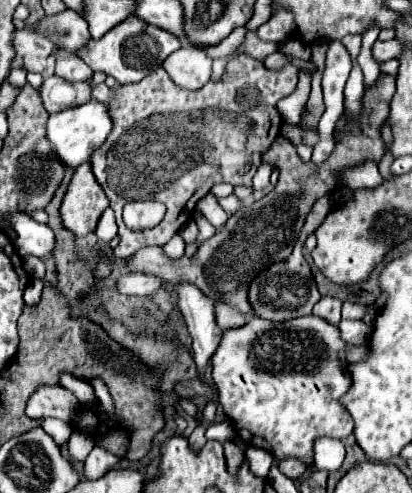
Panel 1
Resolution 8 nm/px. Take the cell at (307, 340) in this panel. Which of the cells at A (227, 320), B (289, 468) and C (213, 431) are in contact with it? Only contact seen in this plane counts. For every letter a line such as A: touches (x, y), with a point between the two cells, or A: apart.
A: touches (236, 325)
B: touches (293, 457)
C: touches (233, 428)

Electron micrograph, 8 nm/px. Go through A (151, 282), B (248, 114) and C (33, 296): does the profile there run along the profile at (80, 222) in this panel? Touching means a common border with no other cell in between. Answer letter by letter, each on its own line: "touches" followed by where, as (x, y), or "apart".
A: apart
B: touches (99, 184)
C: apart

